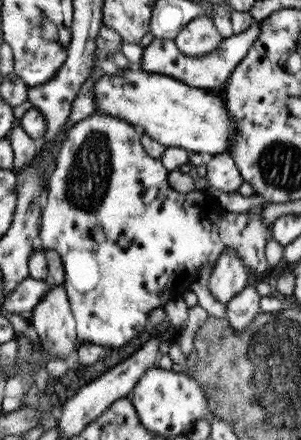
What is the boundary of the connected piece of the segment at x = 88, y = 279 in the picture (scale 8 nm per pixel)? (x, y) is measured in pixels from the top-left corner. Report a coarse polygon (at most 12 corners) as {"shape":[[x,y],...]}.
{"shape":[[138,128],[62,139],[36,243],[81,345],[120,348],[272,223],[171,189]]}

